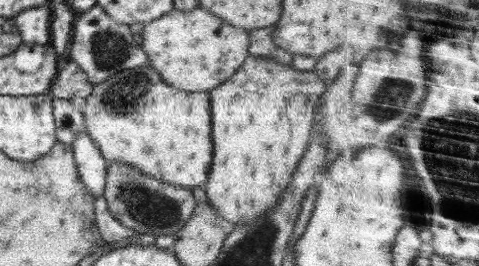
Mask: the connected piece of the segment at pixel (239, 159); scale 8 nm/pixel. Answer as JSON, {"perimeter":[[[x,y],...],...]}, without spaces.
{"perimeter":[[[249,55],[224,83],[209,91],[213,159],[206,180],[206,197],[228,226],[255,221],[277,206],[313,137],[317,102],[327,84],[313,71],[303,72],[275,59]]]}

